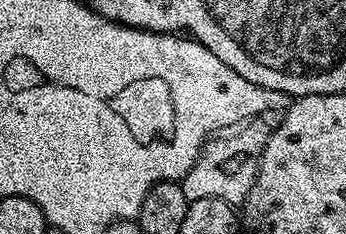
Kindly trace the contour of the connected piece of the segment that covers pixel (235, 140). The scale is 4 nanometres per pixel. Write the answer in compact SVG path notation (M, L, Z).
M266 118L249 119L246 123L211 136L204 143L193 169L181 181L188 201L192 199L220 199L232 205L241 205L251 192L255 176L259 174L259 158L269 141L273 127Z

